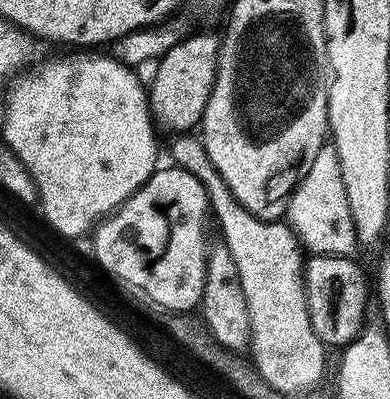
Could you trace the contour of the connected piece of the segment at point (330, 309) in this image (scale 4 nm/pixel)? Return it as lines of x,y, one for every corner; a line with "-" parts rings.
314,254
304,264
303,283
310,323
326,348
337,349
350,345
364,328
369,283
352,258

